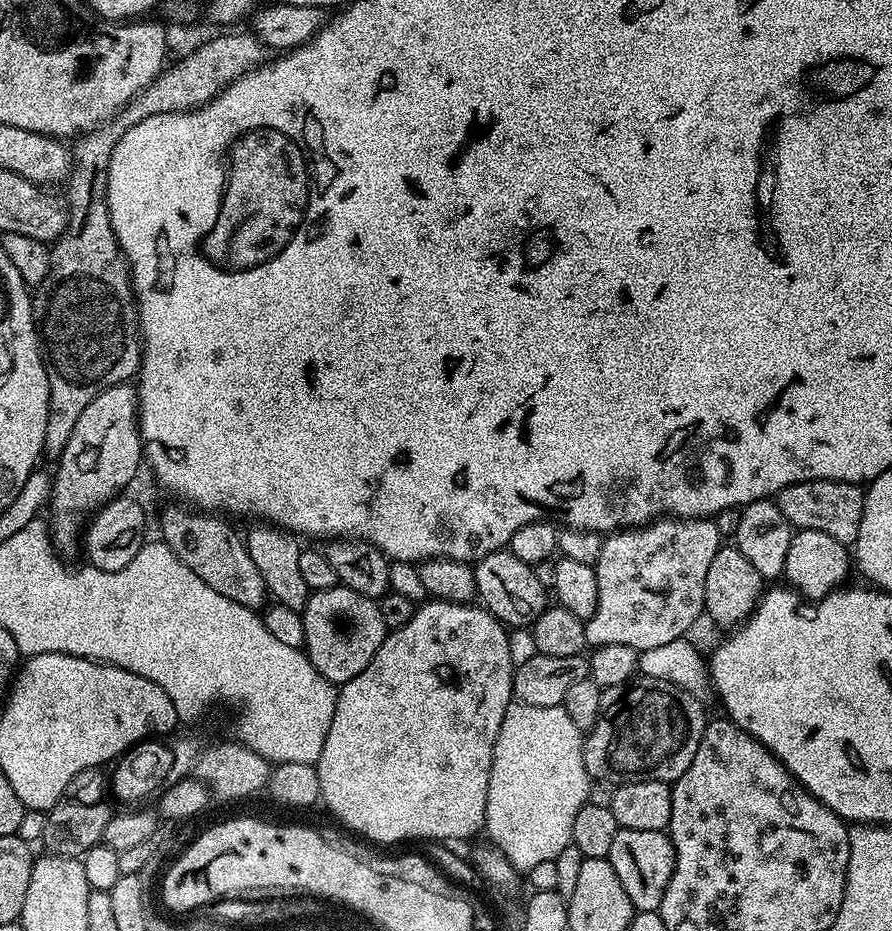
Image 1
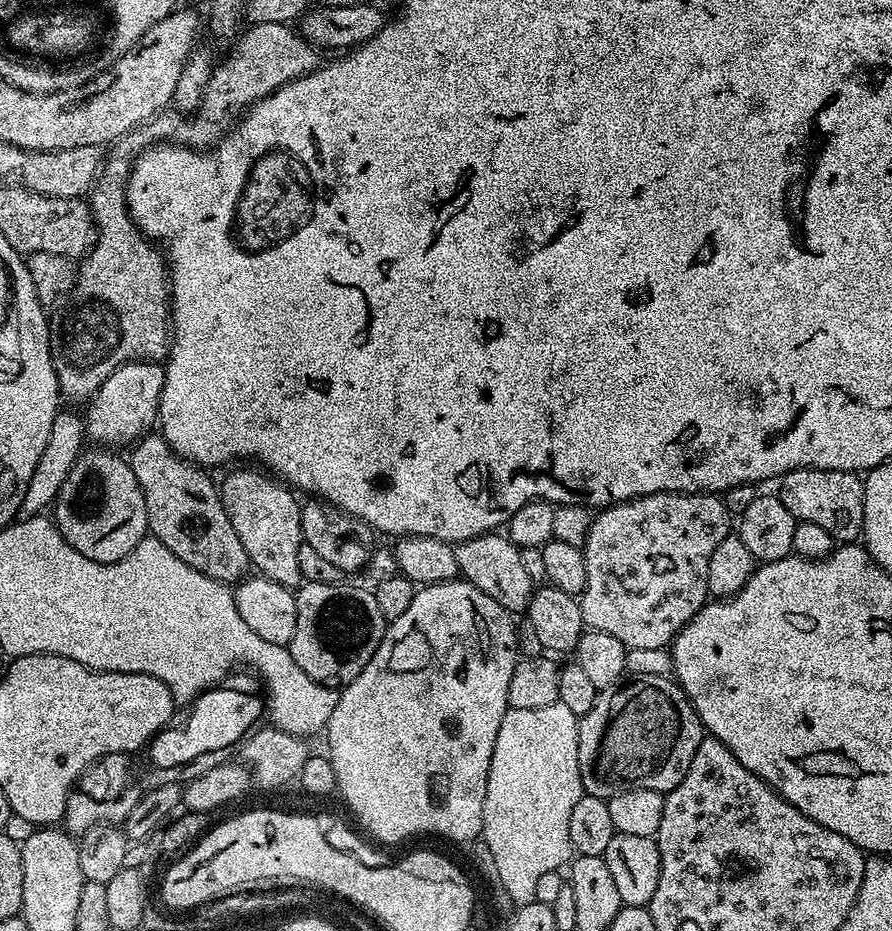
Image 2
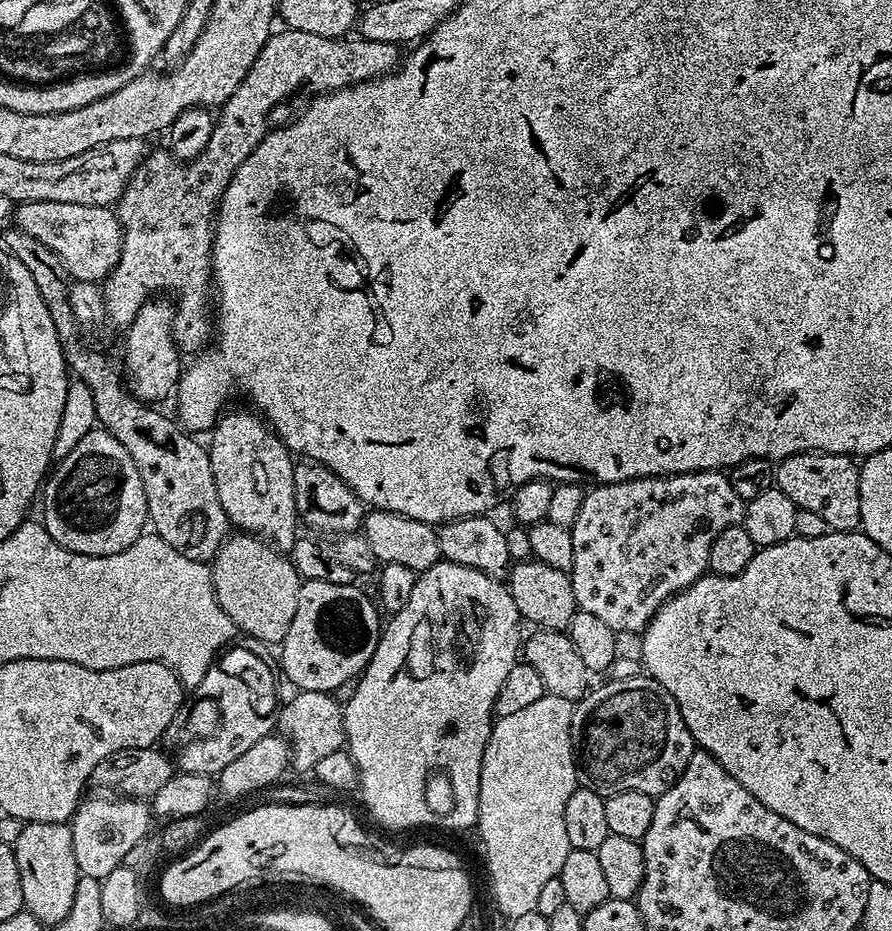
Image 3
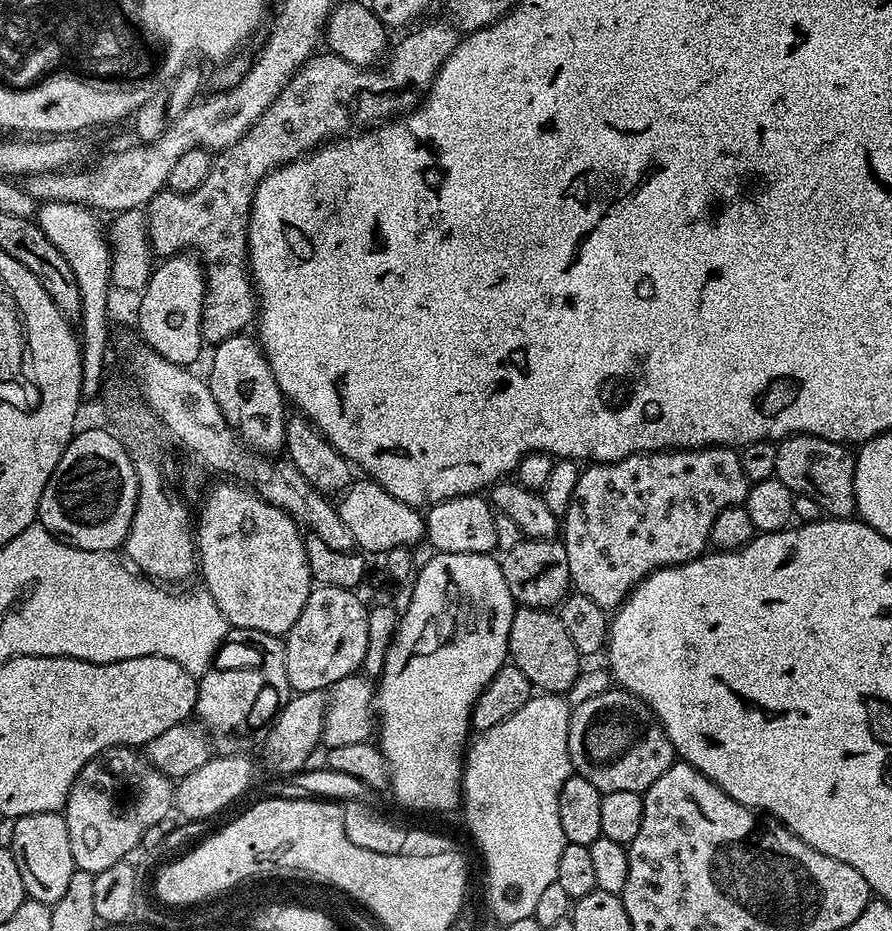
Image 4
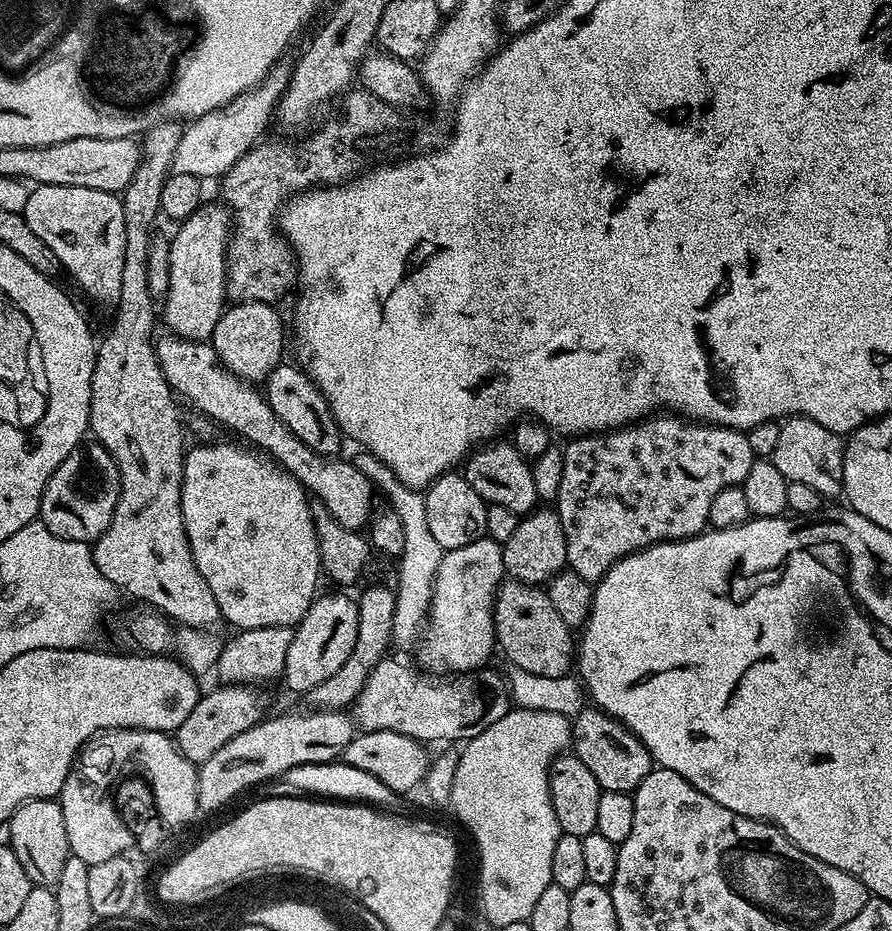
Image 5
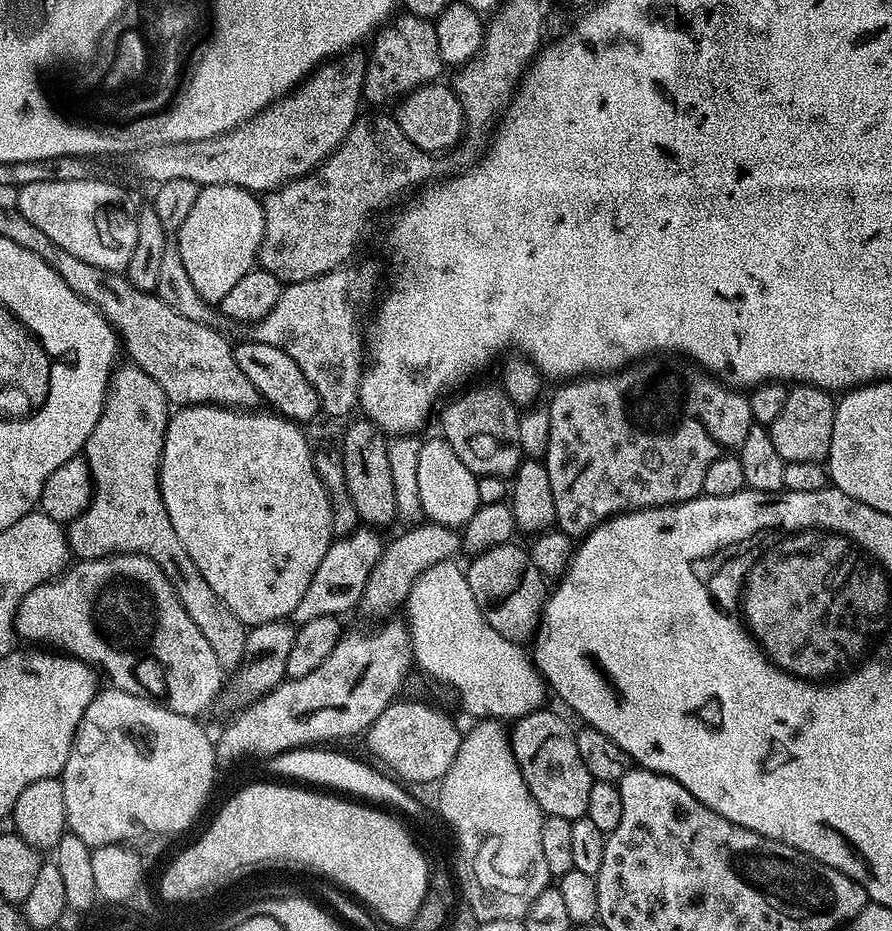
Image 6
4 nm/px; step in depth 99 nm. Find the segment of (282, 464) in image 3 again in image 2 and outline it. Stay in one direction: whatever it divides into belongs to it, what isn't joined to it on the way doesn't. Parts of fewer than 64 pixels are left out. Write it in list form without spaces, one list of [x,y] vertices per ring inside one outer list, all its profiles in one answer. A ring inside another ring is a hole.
[[[236,466],[232,470],[224,481],[219,481],[218,489],[230,523],[242,541],[242,550],[246,550],[249,565],[268,580],[293,590],[299,588],[305,578],[302,570],[298,570],[298,550],[304,543],[304,535],[300,525],[302,504],[296,501],[297,493],[259,467]]]

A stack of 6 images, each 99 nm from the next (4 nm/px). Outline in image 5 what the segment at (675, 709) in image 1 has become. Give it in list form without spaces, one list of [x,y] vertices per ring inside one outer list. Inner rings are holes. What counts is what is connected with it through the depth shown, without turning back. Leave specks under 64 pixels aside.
[[[595,706],[585,707],[572,720],[571,751],[590,769],[605,792],[633,793],[654,767],[651,754],[633,732]]]

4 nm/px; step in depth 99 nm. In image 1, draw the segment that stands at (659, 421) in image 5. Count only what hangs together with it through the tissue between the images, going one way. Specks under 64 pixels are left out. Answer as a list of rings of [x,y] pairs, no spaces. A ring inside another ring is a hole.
[[[661,518],[638,528],[621,528],[605,535],[595,562],[598,578],[598,610],[584,621],[584,643],[589,649],[602,646],[630,646],[637,653],[681,639],[704,612],[706,570],[722,546],[715,519]]]

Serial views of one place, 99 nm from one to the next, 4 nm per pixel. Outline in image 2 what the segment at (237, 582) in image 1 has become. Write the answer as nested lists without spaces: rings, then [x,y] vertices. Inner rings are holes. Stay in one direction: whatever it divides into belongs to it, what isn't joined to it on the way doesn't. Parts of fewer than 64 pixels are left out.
[[[145,435],[132,450],[131,456],[128,456],[128,463],[144,494],[148,532],[158,542],[162,542],[162,546],[166,546],[166,550],[178,554],[178,558],[182,558],[182,562],[186,562],[186,566],[214,578],[220,584],[232,586],[245,579],[250,568],[248,555],[246,550],[242,550],[242,541],[239,540],[234,526],[230,523],[215,481],[212,482],[203,473],[205,471],[201,467],[177,456],[161,435]]]

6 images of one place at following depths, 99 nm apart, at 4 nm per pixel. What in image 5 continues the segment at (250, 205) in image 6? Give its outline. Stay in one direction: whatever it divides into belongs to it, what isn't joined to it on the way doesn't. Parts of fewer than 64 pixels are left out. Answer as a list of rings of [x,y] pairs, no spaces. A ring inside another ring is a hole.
[[[204,202],[194,210],[187,220],[179,225],[176,233],[171,233],[168,253],[170,254],[170,282],[168,292],[162,298],[162,324],[182,340],[211,341],[214,326],[226,307],[228,291],[228,241],[230,239],[230,213],[223,203]]]

